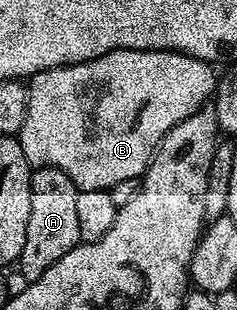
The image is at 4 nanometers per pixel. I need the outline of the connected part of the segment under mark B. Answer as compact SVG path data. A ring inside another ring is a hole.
M118 49L117 51L109 51L97 59L89 59L85 63L66 65L65 67L35 73L26 82L27 106L25 107L25 119L21 123L17 134L17 140L21 143L21 151L25 151L25 159L30 161L32 166L48 165L49 167L57 167L69 179L73 179L76 187L85 191L109 190L115 184L124 182L125 179L142 178L143 172L149 167L155 149L161 143L161 139L165 139L165 135L169 131L173 131L173 127L177 127L177 123L181 123L181 119L189 119L189 115L193 115L198 109L204 108L212 100L217 84L217 69L216 73L215 69L216 66L210 61L193 59L189 55L177 51Z

